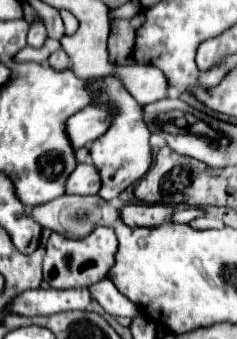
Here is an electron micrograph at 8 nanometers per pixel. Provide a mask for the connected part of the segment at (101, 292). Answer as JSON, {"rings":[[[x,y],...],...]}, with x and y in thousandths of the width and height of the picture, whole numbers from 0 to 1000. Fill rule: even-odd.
{"rings":[[[447,823],[447,829],[414,829],[405,841],[388,841],[388,853],[380,853],[380,864],[388,864],[388,876],[430,900],[430,912],[447,917],[447,923],[464,923],[464,929],[515,929],[515,935],[574,935],[574,923],[591,923],[591,912],[557,894],[557,888],[540,888],[481,841],[473,841],[473,829],[464,823]]]}

